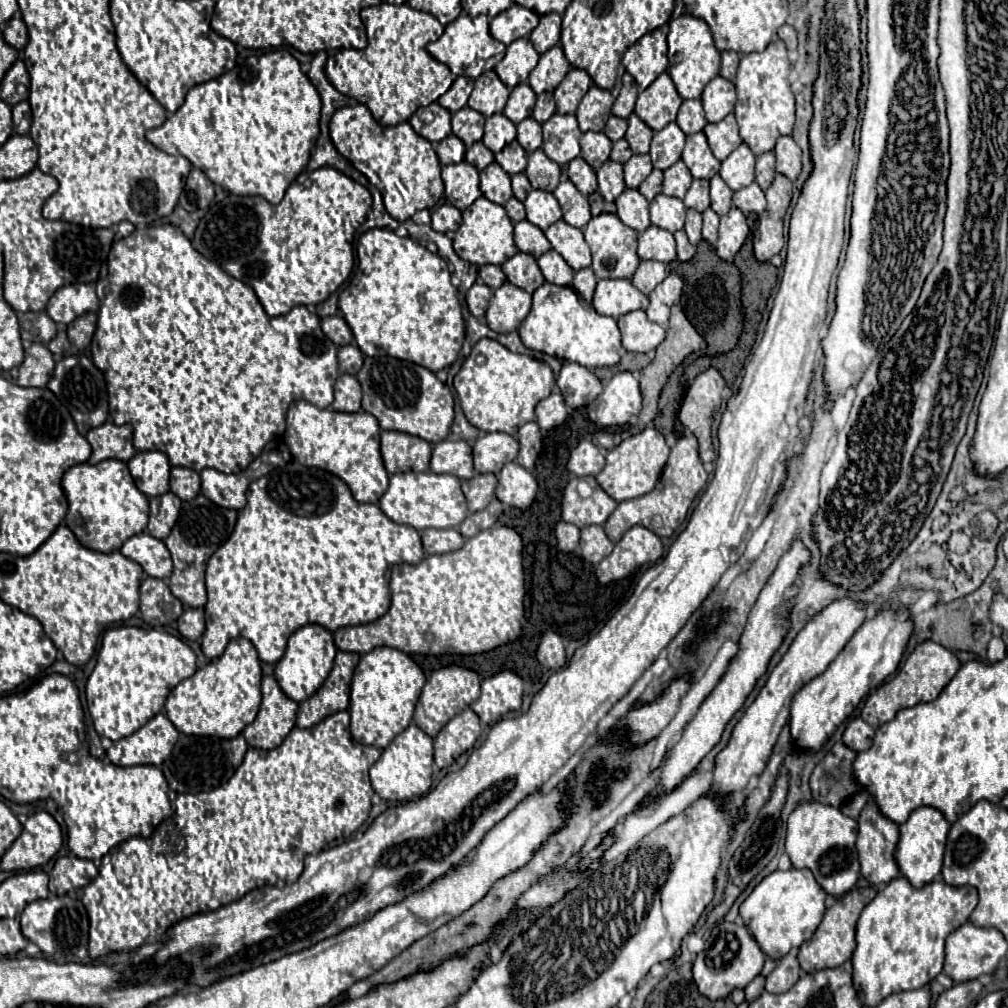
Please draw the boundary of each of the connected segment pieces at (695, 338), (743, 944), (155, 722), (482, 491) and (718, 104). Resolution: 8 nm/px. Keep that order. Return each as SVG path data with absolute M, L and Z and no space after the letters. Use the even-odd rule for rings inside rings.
M673 306L671 308L671 322L669 322L669 328L667 328L667 338L657 346L657 356L655 360L641 370L641 378L639 378L639 384L641 384L641 394L643 394L643 410L639 414L639 422L641 424L649 424L655 416L657 416L657 400L659 400L659 392L663 390L669 374L691 354L691 352L697 352L697 350L705 350L705 340L697 334L697 330L691 326L691 322L685 318L681 306Z
M719 922L705 942L705 950L693 960L693 980L701 996L709 1000L721 1000L731 996L733 990L745 988L755 976L759 976L765 962L765 954L753 940L749 930L741 924Z
M157 714L131 736L114 742L106 755L117 766L159 766L173 752L177 738L179 732L169 722L169 718L165 714Z
M475 474L469 480L461 480L469 512L485 508L495 498L495 486L497 486L495 474Z
M715 76L705 86L701 102L703 102L703 108L705 108L707 122L719 122L719 120L723 120L727 114L733 112L733 106L737 102L733 82L725 80L721 76Z

